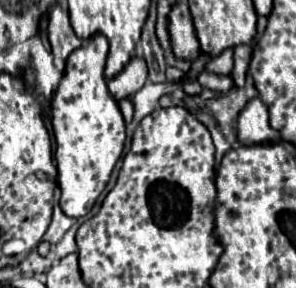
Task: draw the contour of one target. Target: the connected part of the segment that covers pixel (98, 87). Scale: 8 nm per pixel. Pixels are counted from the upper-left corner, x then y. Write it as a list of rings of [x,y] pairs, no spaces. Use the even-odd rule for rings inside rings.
[[[94,35],[80,49],[68,57],[64,79],[58,91],[52,97],[52,129],[56,139],[56,167],[58,167],[58,185],[62,191],[60,207],[68,217],[84,217],[96,205],[100,193],[110,181],[110,173],[124,151],[126,141],[126,123],[120,113],[116,99],[110,97],[108,85],[104,79],[104,65],[108,57],[108,41],[104,35]]]

